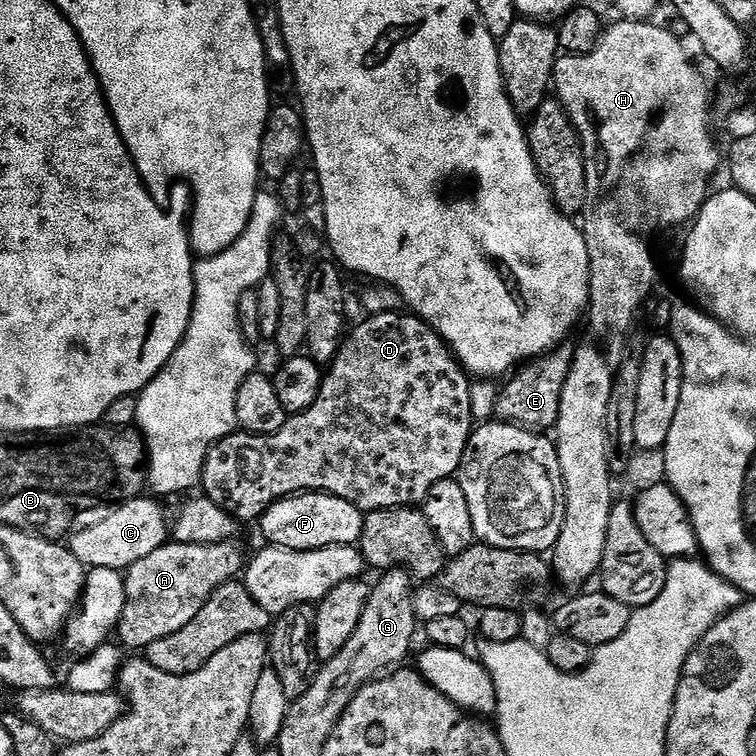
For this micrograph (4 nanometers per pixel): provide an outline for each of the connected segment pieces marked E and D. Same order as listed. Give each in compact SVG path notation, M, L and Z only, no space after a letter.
M565 342L557 344L546 355L538 356L535 360L529 360L523 366L517 367L507 377L508 385L501 387L496 393L495 419L506 424L516 424L529 432L551 433L558 422L562 390L566 386L566 378L570 378L575 357L576 344Z
M403 311L383 312L377 316L369 315L356 329L343 337L338 354L327 365L324 372L324 381L318 390L318 398L310 410L289 415L288 421L269 436L255 436L253 432L237 430L232 435L222 438L206 454L204 474L202 477L202 492L209 500L213 500L219 508L230 513L238 522L244 520L259 521L260 516L274 502L285 500L287 496L294 496L301 492L325 492L338 498L346 498L361 512L367 514L377 512L383 508L407 508L419 505L430 494L430 490L438 482L455 477L460 471L462 454L466 450L468 440L472 437L474 421L472 418L472 384L469 373L460 367L459 360L452 355L451 348L444 339L432 329L426 321L415 314L404 316Z

